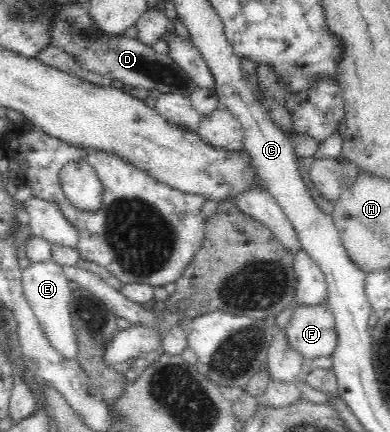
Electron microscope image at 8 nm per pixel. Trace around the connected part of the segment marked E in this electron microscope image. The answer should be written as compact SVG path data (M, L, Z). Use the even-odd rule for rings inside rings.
M29 262L23 269L23 290L27 302L51 345L67 359L78 359L77 332L73 328L70 311L69 279L56 262Z

